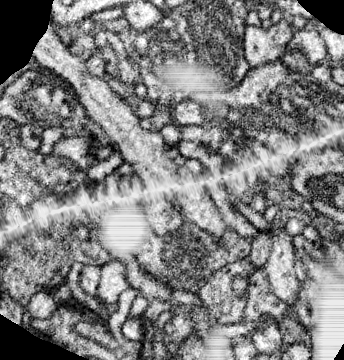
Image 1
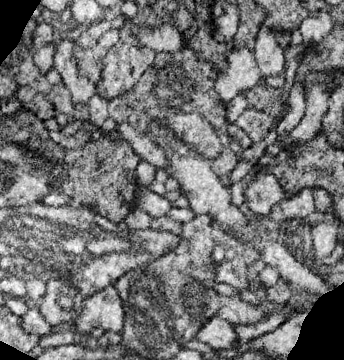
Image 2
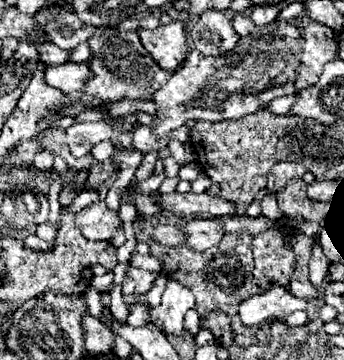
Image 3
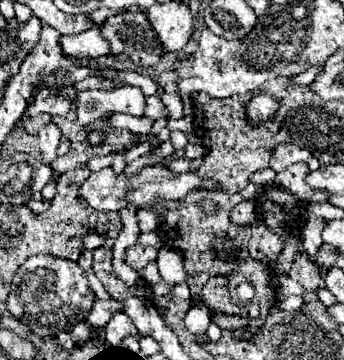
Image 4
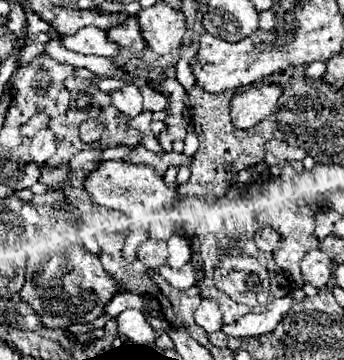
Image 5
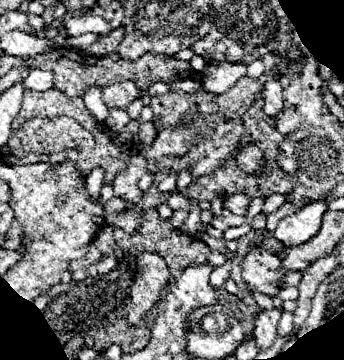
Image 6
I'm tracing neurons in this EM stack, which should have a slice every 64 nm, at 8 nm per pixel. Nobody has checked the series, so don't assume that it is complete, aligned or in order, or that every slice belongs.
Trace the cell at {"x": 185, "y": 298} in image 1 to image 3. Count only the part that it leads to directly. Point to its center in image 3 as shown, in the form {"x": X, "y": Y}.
{"x": 276, "y": 302}

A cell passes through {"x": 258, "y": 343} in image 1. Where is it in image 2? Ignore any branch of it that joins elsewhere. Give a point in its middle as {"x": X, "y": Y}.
{"x": 85, "y": 9}

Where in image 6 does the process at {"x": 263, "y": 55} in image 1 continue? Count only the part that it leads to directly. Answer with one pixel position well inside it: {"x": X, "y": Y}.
{"x": 260, "y": 272}

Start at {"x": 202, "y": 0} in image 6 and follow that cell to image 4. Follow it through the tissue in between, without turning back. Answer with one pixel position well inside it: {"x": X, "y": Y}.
{"x": 54, "y": 299}

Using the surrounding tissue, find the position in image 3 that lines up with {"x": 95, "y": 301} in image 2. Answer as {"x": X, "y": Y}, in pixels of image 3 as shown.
{"x": 180, "y": 45}

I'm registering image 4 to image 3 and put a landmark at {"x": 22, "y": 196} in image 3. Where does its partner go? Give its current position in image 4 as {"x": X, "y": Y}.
{"x": 23, "y": 161}

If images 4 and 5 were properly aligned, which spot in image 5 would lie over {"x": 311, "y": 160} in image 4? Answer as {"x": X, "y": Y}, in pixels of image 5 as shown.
{"x": 305, "y": 157}

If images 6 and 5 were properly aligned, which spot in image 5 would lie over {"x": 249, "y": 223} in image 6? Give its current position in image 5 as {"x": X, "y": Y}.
{"x": 137, "y": 80}

